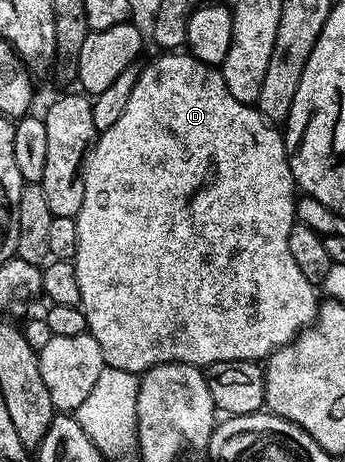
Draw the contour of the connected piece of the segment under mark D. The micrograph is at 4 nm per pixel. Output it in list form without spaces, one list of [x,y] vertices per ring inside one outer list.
[[[162,52],[157,56],[159,58],[155,62],[150,62],[146,67],[141,67],[138,70],[138,79],[124,104],[124,113],[120,115],[120,120],[116,120],[116,124],[112,124],[112,128],[99,133],[98,141],[91,148],[81,169],[84,180],[84,204],[76,219],[79,246],[76,248],[76,256],[72,261],[76,268],[76,280],[80,280],[80,305],[86,317],[86,329],[96,340],[96,344],[100,344],[100,352],[104,356],[107,366],[124,368],[124,372],[132,372],[139,376],[145,374],[147,370],[151,370],[156,364],[168,362],[183,362],[205,368],[217,362],[258,362],[265,360],[275,350],[289,346],[307,326],[314,325],[320,305],[320,297],[318,298],[317,292],[314,291],[317,290],[315,283],[304,280],[304,272],[300,272],[300,267],[296,265],[296,260],[292,260],[292,252],[288,248],[288,232],[292,232],[292,228],[296,225],[296,183],[290,171],[290,155],[286,152],[285,137],[280,133],[279,127],[275,123],[269,122],[254,106],[236,100],[236,96],[232,96],[232,92],[228,92],[228,84],[224,84],[221,69],[209,66],[189,52]]]

